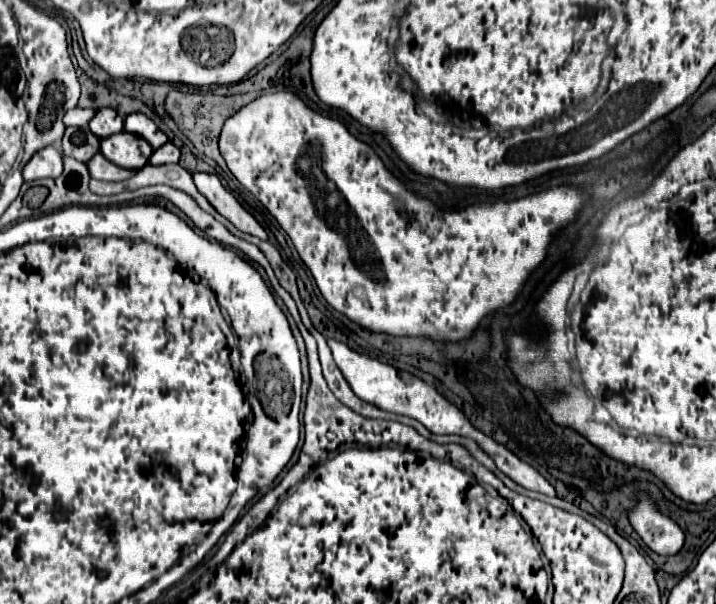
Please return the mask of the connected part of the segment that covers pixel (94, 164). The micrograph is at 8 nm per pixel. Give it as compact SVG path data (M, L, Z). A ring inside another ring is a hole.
M97 152L89 162L87 162L89 174L95 180L107 180L107 182L123 182L135 174L135 170L121 168L113 162L109 162L101 152Z

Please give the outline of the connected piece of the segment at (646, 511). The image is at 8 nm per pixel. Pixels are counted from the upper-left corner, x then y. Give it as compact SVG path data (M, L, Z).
M639 494L639 502L629 510L629 520L641 540L661 556L673 556L685 542L683 530L667 516L657 512L647 494Z

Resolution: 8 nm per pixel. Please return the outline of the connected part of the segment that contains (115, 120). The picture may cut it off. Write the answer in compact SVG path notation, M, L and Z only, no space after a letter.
M101 108L91 120L91 132L99 138L107 138L123 130L123 118L113 108Z

